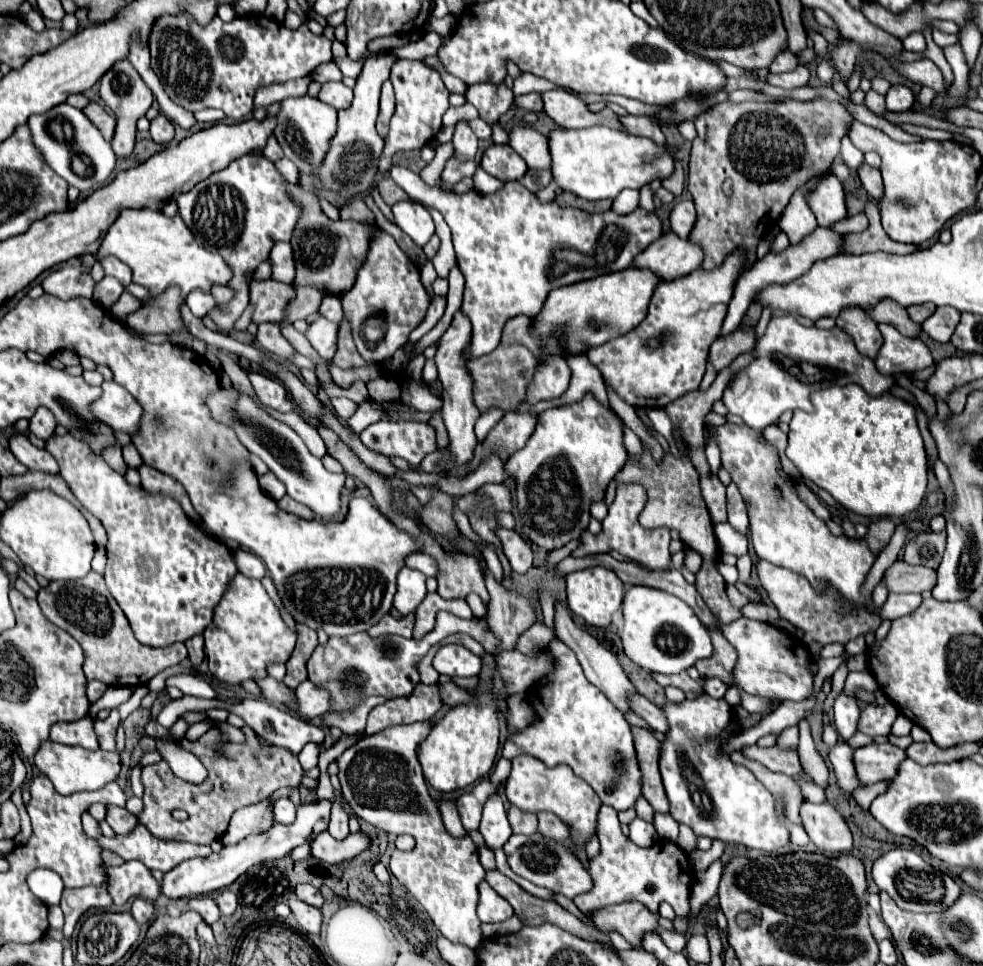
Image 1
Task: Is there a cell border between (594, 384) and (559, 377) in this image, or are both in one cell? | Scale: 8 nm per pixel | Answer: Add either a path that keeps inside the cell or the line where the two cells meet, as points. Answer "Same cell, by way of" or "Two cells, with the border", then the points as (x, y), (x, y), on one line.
Two cells, with the border (534, 405), (541, 401), (558, 399), (566, 392), (572, 377), (571, 368), (566, 360)

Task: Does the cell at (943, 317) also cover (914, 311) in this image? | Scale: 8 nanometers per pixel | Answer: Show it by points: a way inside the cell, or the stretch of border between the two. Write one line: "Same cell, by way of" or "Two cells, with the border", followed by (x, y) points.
Two cells, with the border (921, 325), (937, 310), (937, 307)

